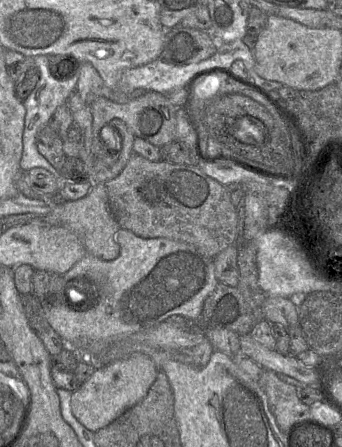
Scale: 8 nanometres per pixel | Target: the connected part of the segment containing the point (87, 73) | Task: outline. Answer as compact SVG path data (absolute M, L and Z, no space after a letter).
M83 62L80 64L79 79L75 91L80 94L88 105L91 105L98 97L105 97L116 103L123 104L147 92L144 89L138 88L130 94L124 94L118 91L117 87L107 87L96 68L90 62Z

